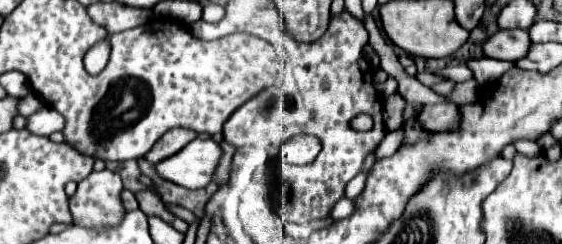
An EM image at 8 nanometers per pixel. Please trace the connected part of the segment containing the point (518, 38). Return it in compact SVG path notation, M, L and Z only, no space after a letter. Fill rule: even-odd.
M498 30L494 36L490 36L484 42L484 54L488 58L496 58L496 60L520 60L528 54L530 50L530 36L528 30Z

